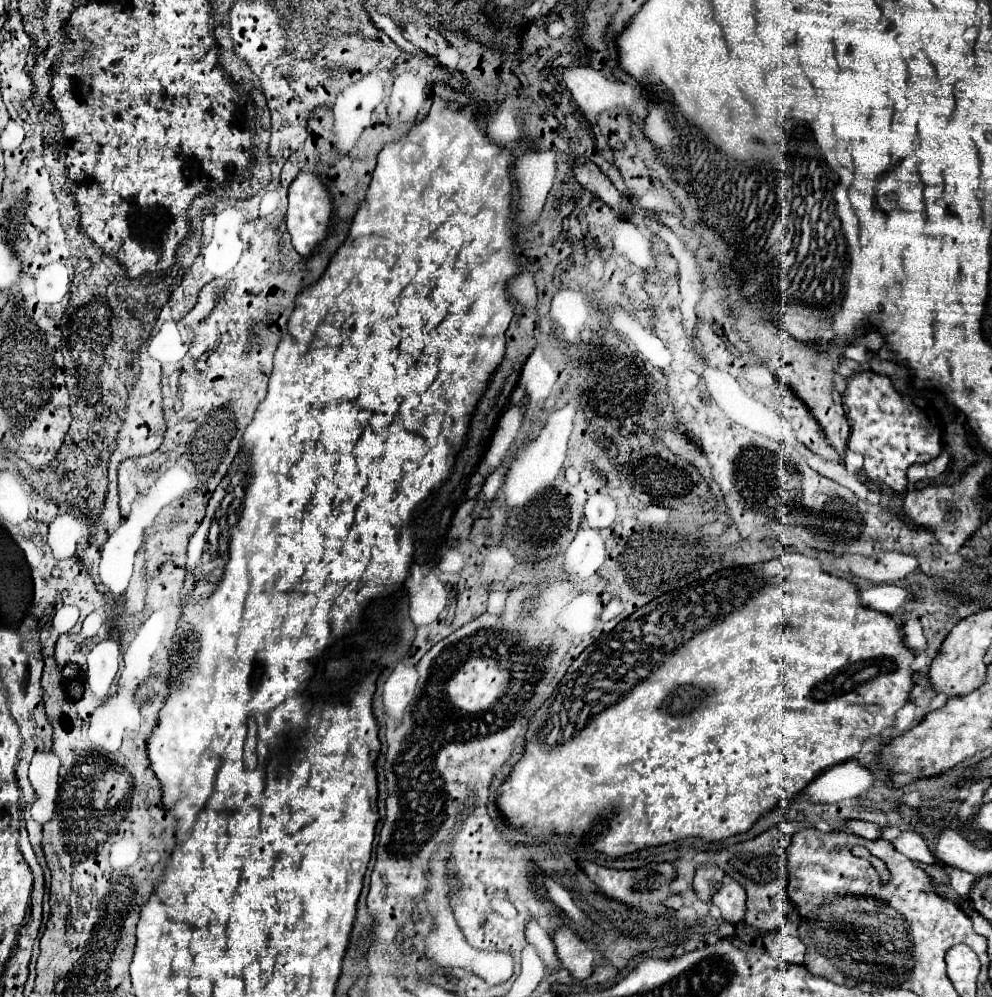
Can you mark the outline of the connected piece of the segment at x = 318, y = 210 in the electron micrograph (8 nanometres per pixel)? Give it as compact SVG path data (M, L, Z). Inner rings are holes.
M301 170L297 174L297 178L291 182L289 186L289 204L287 204L287 216L285 216L285 224L287 230L291 234L291 242L293 248L297 250L297 254L301 254L303 258L309 258L313 254L313 250L319 248L319 244L325 240L329 228L331 228L331 218L335 214L335 204L333 204L333 194L327 188L327 184L311 170Z

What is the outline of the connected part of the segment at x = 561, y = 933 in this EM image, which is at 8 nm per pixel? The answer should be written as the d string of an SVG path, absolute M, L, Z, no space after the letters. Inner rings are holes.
M557 928L553 932L553 942L557 948L557 956L563 968L569 970L569 974L575 980L585 980L595 966L595 958L599 956L597 950L589 948L575 930L569 928Z

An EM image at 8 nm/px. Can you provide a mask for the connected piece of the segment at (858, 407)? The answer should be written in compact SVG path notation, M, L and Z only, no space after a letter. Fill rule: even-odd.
M867 370L855 372L847 378L843 402L849 410L849 420L853 422L851 432L851 450L863 454L865 458L865 474L869 480L879 478L883 484L893 488L895 492L905 492L907 488L907 470L917 462L931 462L941 454L941 430L939 425L931 424L923 408L913 401L913 396L905 395L893 388L888 376L873 374Z

